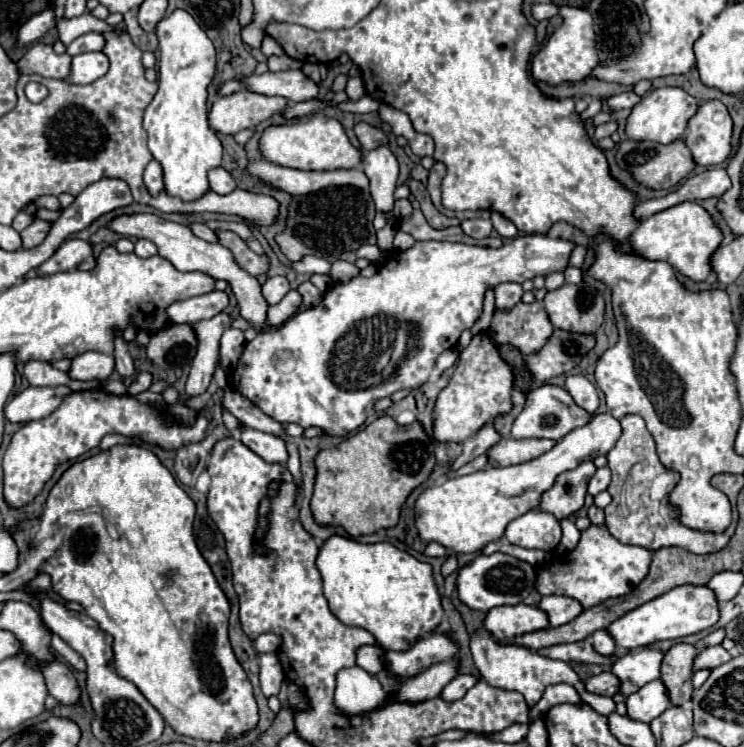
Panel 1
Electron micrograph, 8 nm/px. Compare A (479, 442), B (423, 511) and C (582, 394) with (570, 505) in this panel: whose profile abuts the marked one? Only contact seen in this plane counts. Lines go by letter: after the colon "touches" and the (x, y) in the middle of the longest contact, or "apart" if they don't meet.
A: apart
B: touches (558, 475)
C: apart

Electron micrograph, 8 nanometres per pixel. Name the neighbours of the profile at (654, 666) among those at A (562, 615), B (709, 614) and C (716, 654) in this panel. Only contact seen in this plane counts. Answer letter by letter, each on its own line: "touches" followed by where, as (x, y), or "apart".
A: apart
B: touches (638, 647)
C: apart

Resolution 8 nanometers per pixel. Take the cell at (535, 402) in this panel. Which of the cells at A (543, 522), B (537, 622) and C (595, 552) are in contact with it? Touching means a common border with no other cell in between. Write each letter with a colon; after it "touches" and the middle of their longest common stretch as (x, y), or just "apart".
A: apart
B: apart
C: apart

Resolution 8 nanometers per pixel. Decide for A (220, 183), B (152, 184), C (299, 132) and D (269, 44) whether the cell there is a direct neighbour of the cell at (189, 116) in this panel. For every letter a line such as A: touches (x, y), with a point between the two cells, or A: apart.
A: touches (207, 173)
B: touches (162, 171)
C: apart
D: apart

